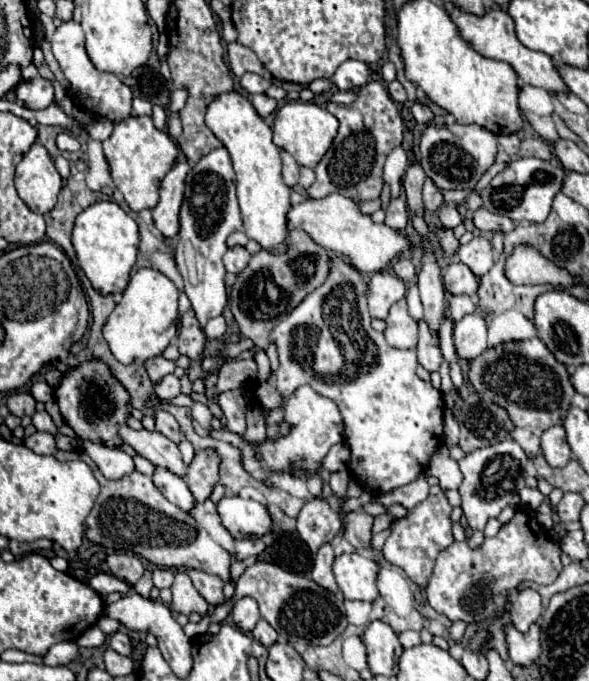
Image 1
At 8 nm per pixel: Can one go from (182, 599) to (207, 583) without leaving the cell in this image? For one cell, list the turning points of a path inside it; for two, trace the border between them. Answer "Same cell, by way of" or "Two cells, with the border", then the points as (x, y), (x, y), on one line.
Two cells, with the border (186, 570), (189, 578), (193, 581), (193, 586), (195, 586), (212, 608)

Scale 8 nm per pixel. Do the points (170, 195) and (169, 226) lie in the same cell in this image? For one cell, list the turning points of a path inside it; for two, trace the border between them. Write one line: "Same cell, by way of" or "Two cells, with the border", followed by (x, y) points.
Same cell, by way of (169, 211)

